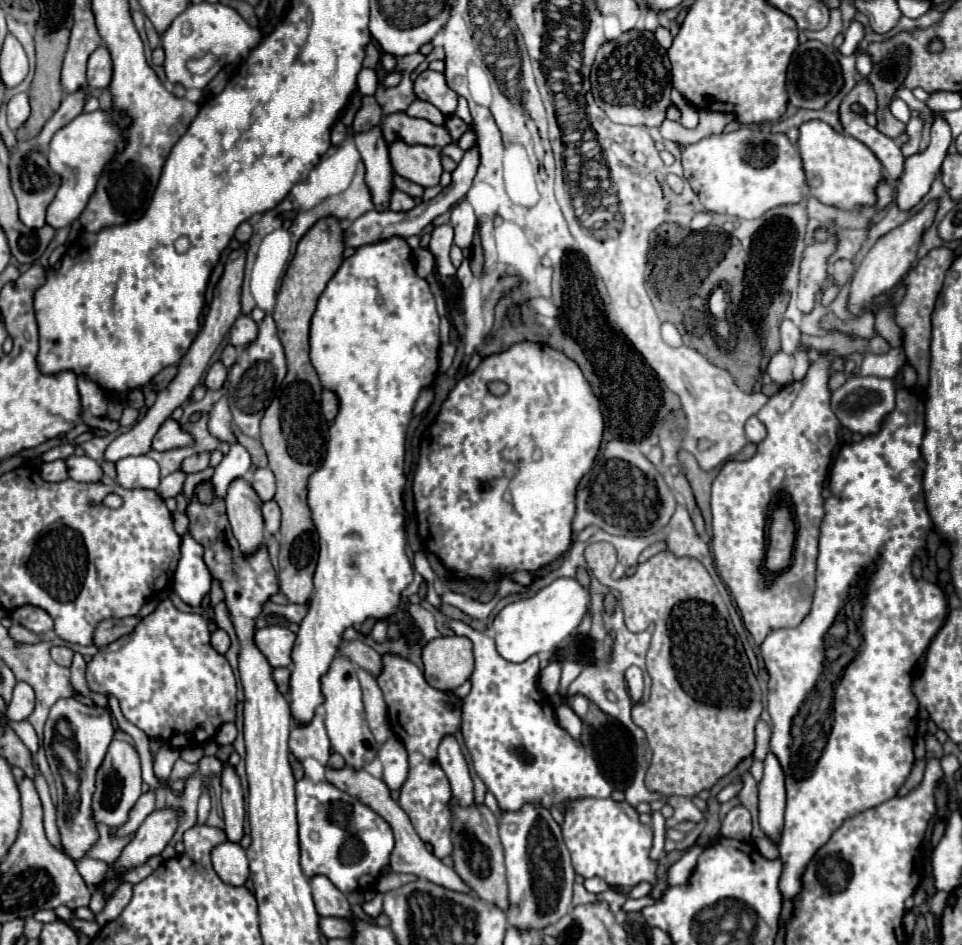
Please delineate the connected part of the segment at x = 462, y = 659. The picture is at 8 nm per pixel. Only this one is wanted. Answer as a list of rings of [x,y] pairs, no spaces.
[[[451,635],[431,639],[423,651],[425,681],[439,691],[455,691],[473,671],[473,651],[467,637]]]

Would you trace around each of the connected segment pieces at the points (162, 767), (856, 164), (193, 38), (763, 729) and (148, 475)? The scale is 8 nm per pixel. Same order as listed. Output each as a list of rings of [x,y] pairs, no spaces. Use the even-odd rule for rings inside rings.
[[[161,747],[157,757],[155,757],[155,775],[161,779],[161,781],[167,781],[169,775],[171,775],[171,767],[173,763],[179,759],[179,751],[173,749],[173,747]]]
[[[813,119],[799,127],[799,153],[807,175],[809,191],[825,205],[839,209],[863,209],[875,203],[875,185],[883,177],[883,165],[873,151],[851,135],[837,133],[825,121]]]
[[[191,3],[171,25],[169,29],[161,35],[161,47],[165,51],[165,75],[167,81],[171,85],[181,83],[185,89],[189,87],[197,87],[197,89],[205,89],[207,83],[223,69],[223,65],[227,63],[239,63],[245,61],[249,51],[253,51],[253,47],[257,47],[257,43],[261,43],[261,31],[253,29],[247,25],[247,21],[229,5],[221,5],[221,3]],[[207,51],[211,51],[213,55],[219,57],[219,63],[215,63],[205,75],[193,75],[187,71],[185,61],[189,57],[201,57]]]
[[[759,720],[755,727],[755,750],[753,752],[753,758],[755,760],[763,761],[769,751],[769,742],[771,738],[771,727],[764,722]]]
[[[125,457],[117,461],[117,483],[125,489],[153,489],[159,487],[159,465],[147,457]]]

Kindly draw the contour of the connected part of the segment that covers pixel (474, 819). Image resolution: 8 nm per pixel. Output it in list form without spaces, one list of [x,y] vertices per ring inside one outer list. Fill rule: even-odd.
[[[453,799],[453,869],[473,887],[473,891],[485,903],[497,905],[501,911],[509,911],[509,891],[505,877],[505,857],[497,833],[497,819],[485,805],[459,807]]]

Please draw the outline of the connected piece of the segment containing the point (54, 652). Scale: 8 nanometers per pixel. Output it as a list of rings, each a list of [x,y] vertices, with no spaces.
[[[63,645],[51,647],[51,657],[53,657],[53,661],[55,661],[57,665],[69,667],[69,665],[71,665],[71,659],[73,659],[73,651],[71,651],[69,647],[63,647]]]

